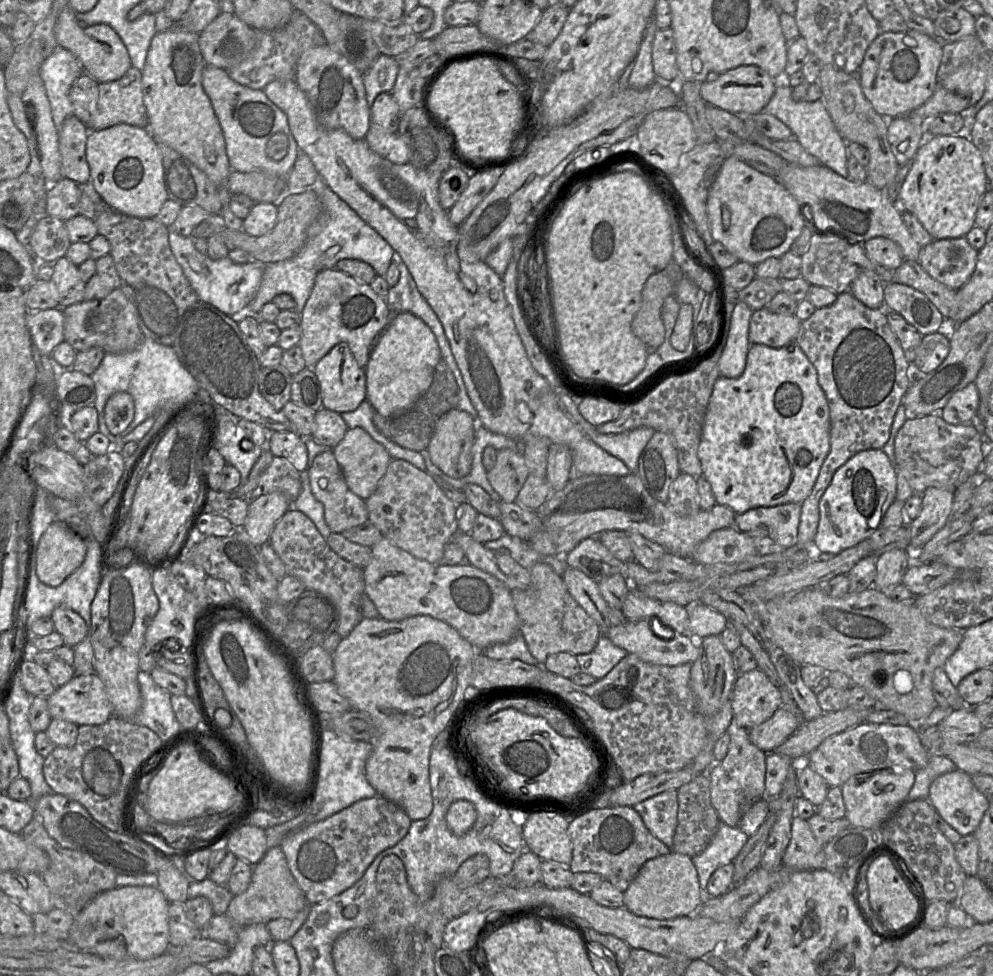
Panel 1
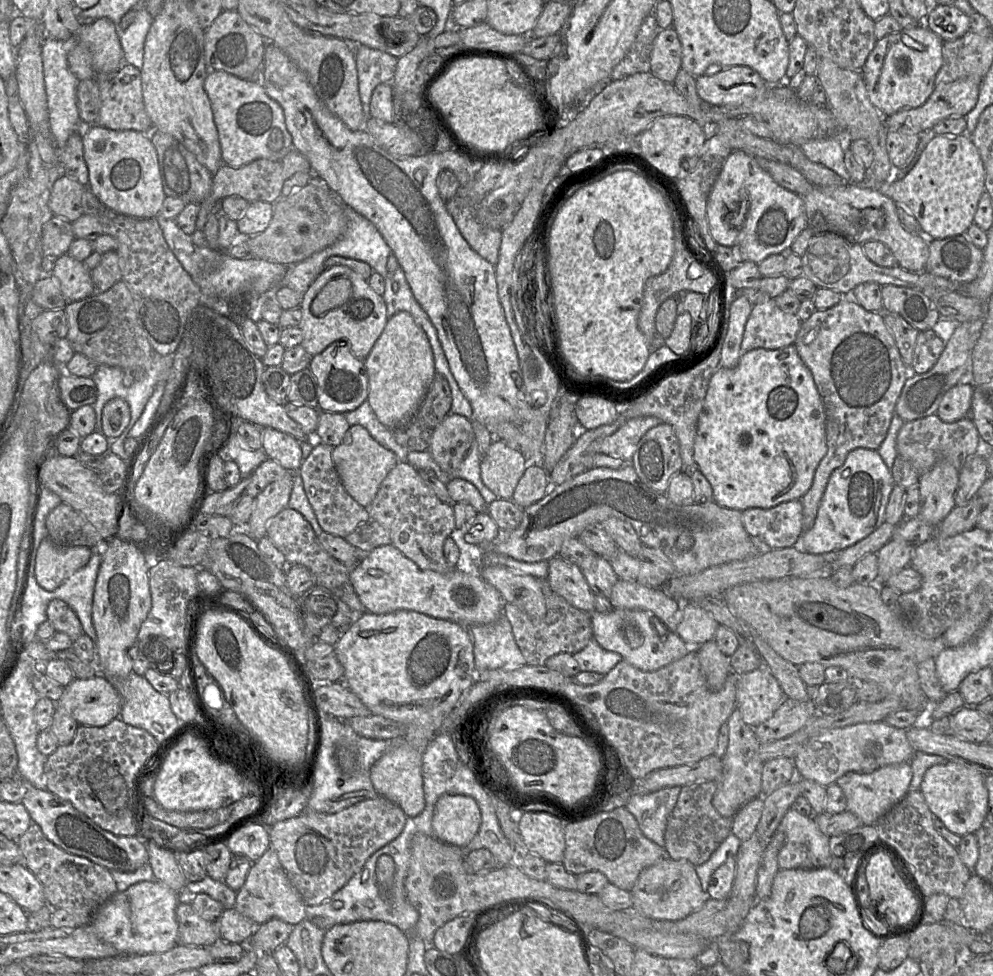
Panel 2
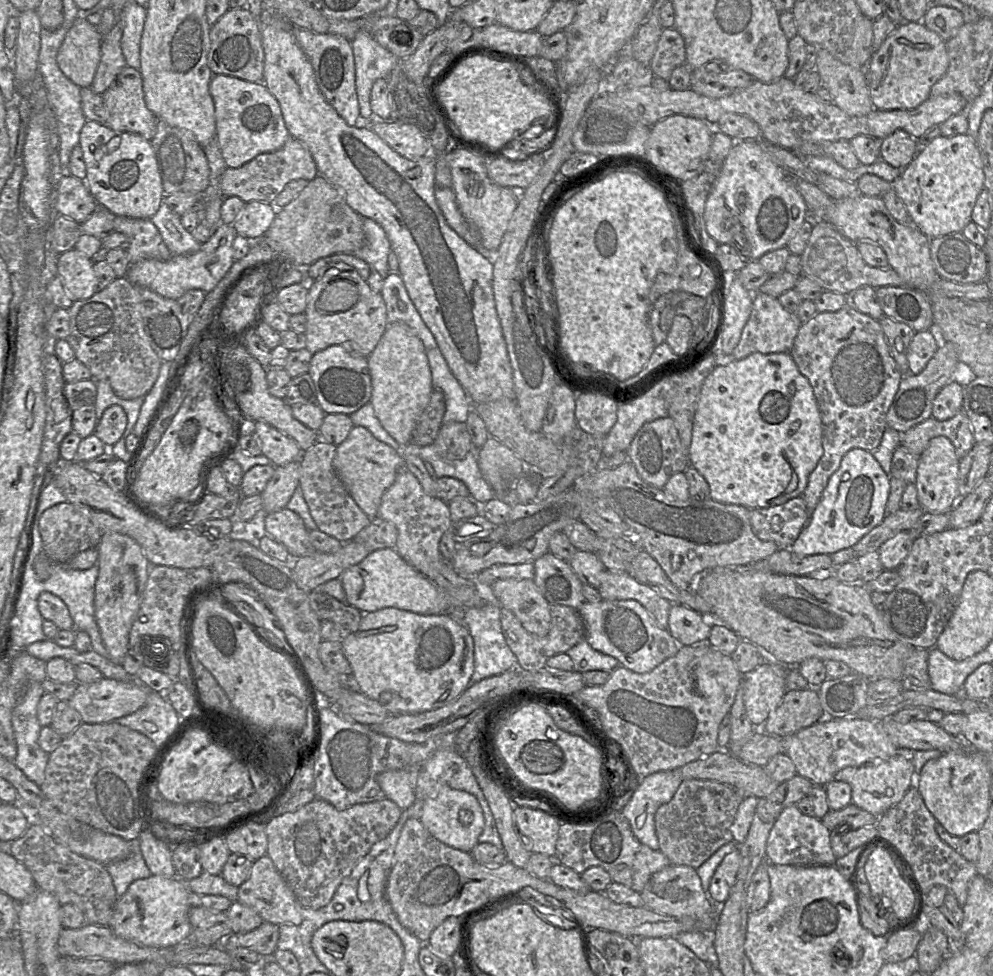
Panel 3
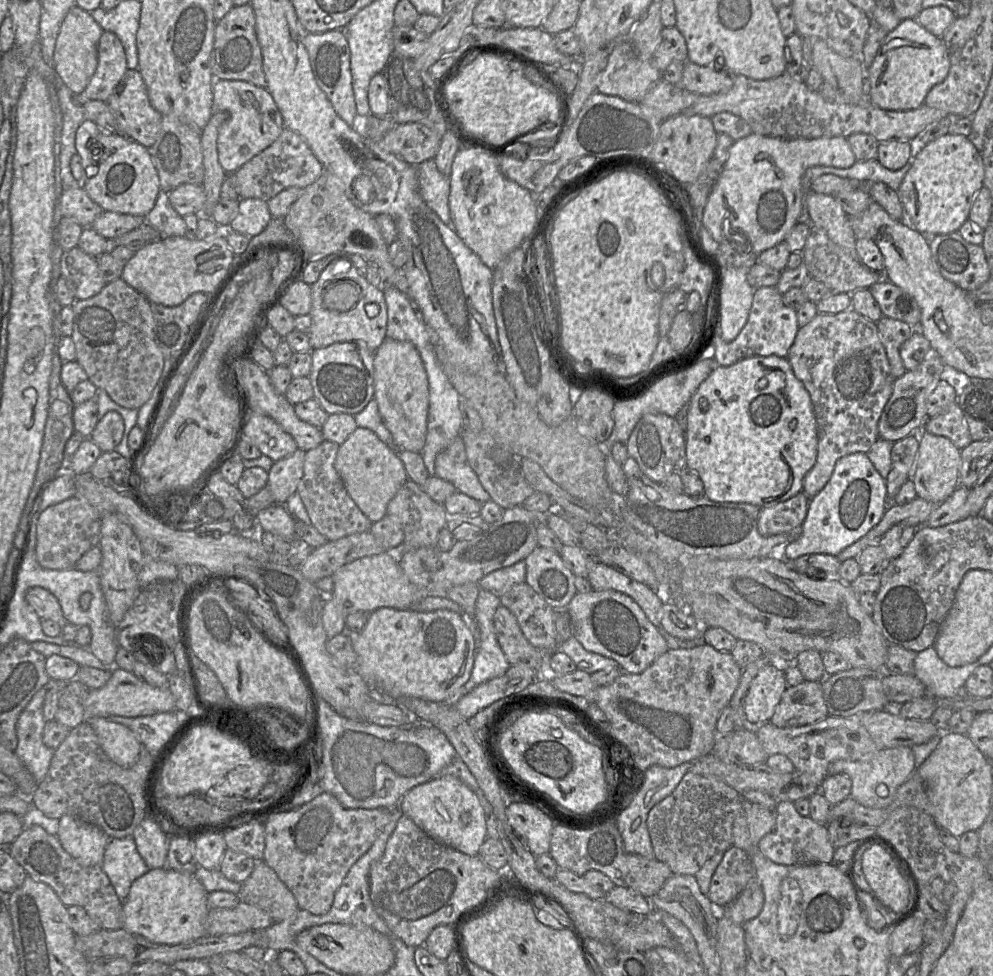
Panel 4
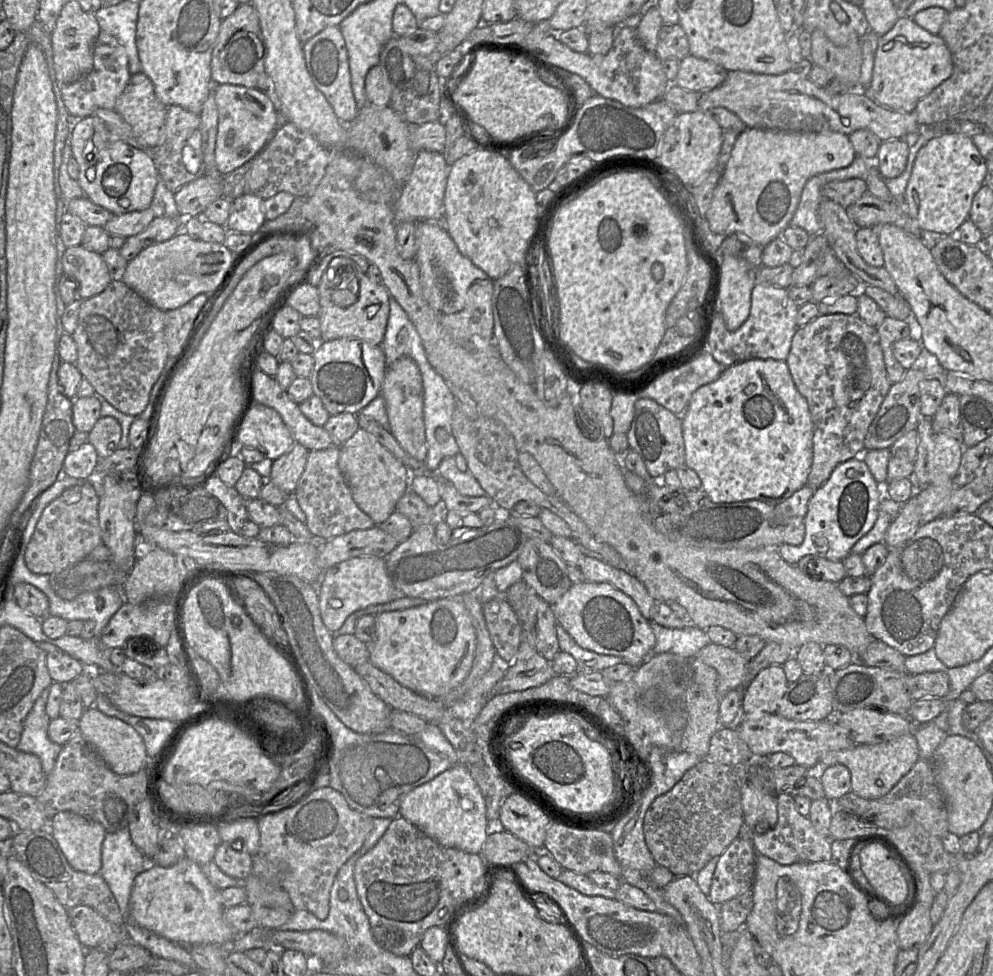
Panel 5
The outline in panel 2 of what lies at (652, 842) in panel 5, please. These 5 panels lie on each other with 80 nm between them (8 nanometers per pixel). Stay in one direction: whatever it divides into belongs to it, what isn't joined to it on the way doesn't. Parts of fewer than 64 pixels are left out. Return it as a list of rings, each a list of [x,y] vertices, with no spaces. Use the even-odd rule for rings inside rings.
[[[716,781],[695,782],[681,787],[665,829],[664,848],[669,858],[687,860],[694,866],[701,865],[731,833],[733,818],[721,816],[712,804],[716,790]]]

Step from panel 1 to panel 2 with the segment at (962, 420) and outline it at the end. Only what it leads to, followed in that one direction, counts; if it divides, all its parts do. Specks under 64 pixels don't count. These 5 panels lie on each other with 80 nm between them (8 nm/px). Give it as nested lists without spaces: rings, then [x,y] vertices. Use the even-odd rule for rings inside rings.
[[[958,383],[953,386],[944,394],[935,414],[945,423],[970,417],[973,389],[970,383]]]

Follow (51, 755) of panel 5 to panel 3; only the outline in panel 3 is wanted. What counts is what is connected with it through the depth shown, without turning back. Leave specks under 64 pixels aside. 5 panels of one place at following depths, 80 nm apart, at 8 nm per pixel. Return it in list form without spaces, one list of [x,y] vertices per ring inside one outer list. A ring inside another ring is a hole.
[[[40,682],[32,683],[11,714],[17,746],[13,762],[38,786],[41,786],[45,780],[45,769],[50,756],[50,753],[45,752],[38,743],[42,726],[38,721],[37,707],[44,693],[45,690]]]

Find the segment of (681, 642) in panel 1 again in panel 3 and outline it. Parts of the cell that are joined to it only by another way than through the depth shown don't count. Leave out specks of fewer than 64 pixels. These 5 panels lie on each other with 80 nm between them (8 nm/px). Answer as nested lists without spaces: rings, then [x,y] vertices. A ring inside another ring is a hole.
[[[635,600],[597,603],[585,601],[578,612],[583,619],[584,639],[603,654],[617,659],[621,666],[635,673],[647,673],[666,659],[677,654],[682,647],[668,630],[660,629],[648,611]]]

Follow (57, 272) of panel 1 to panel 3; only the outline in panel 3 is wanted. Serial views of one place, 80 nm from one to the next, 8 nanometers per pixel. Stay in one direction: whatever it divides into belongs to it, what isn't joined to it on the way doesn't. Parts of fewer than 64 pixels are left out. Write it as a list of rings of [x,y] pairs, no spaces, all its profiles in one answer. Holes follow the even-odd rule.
[[[71,249],[58,256],[58,275],[72,301],[91,298],[99,291],[93,260],[81,251]]]

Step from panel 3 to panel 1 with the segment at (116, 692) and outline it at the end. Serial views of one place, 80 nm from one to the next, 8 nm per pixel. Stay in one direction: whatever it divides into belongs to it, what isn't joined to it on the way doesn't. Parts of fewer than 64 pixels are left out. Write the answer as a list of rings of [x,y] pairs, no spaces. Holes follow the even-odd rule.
[[[96,673],[75,675],[71,681],[58,687],[47,700],[52,719],[62,719],[77,726],[101,725],[113,716],[113,708],[105,686]]]

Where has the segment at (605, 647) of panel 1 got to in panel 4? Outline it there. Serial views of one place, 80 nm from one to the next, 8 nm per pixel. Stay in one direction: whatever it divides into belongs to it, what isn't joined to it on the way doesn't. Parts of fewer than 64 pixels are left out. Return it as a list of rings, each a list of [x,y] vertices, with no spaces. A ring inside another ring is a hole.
[[[574,636],[563,642],[558,651],[568,655],[577,666],[577,670],[590,675],[606,668],[619,667],[615,660],[587,651]]]

